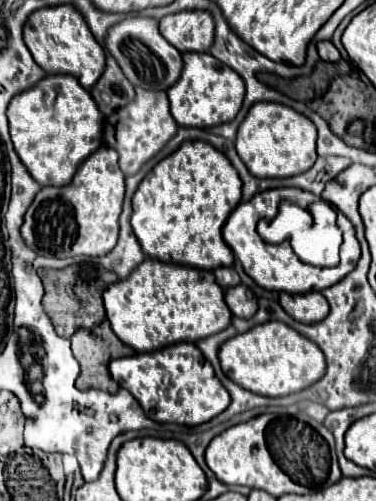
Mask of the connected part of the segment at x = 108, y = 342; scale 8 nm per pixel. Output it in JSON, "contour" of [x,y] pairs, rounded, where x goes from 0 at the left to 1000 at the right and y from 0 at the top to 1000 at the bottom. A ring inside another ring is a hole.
{"contour":[[[285,637],[274,645],[263,645],[263,649],[253,649],[253,657],[205,657],[194,665],[194,673],[189,673],[189,697],[194,697],[199,717],[215,729],[215,745],[210,745],[210,752],[199,760],[205,776],[242,776],[242,772],[253,772],[253,776],[274,776],[285,784],[311,784],[316,780],[316,768],[295,756],[290,737],[285,737],[290,721],[359,705],[348,693],[338,693],[327,681],[316,681],[306,673],[306,665],[301,665],[301,657],[295,657]]]}

